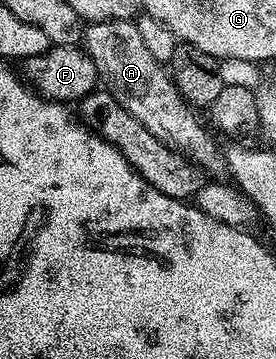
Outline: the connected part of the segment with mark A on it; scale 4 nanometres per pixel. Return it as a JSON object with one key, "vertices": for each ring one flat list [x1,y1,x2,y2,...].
{"vertices":[[111,20,90,23,83,32,83,46,95,64,102,87,108,90,111,96,115,96,118,104,127,108,127,112,131,112,131,116,135,116,135,120,139,120,139,124,143,124,143,128,151,132,151,136,155,136,177,154,192,162,206,175,221,176,219,174,226,173,227,167,222,151,219,146,217,150,216,144,209,136,210,131,205,131,197,123,197,118,193,115,196,113,177,91,170,71,157,62,155,56,151,56,151,52,147,52,147,44,143,44,141,30,134,21]]}

